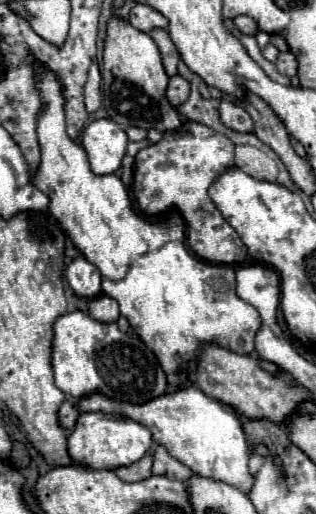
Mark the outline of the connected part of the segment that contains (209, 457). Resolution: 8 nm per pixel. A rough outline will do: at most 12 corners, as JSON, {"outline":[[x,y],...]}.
{"outline":[[188,388],[144,404],[102,392],[78,412],[144,424],[194,474],[248,492],[250,454],[224,402]]}

